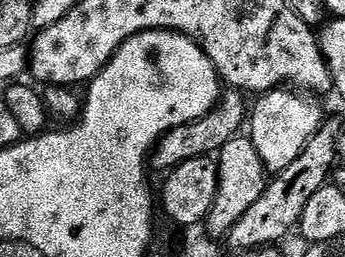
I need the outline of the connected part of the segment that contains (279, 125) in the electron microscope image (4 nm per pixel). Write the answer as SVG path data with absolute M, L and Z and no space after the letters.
M290 88L270 90L255 102L258 103L255 106L253 103L248 114L248 137L252 140L256 152L260 152L260 160L266 165L267 171L281 172L288 168L288 164L292 164L292 160L296 160L296 156L300 156L300 152L304 152L308 140L312 140L312 136L316 136L316 132L322 127L324 115L321 108L314 103L317 101L313 97L303 96Z

